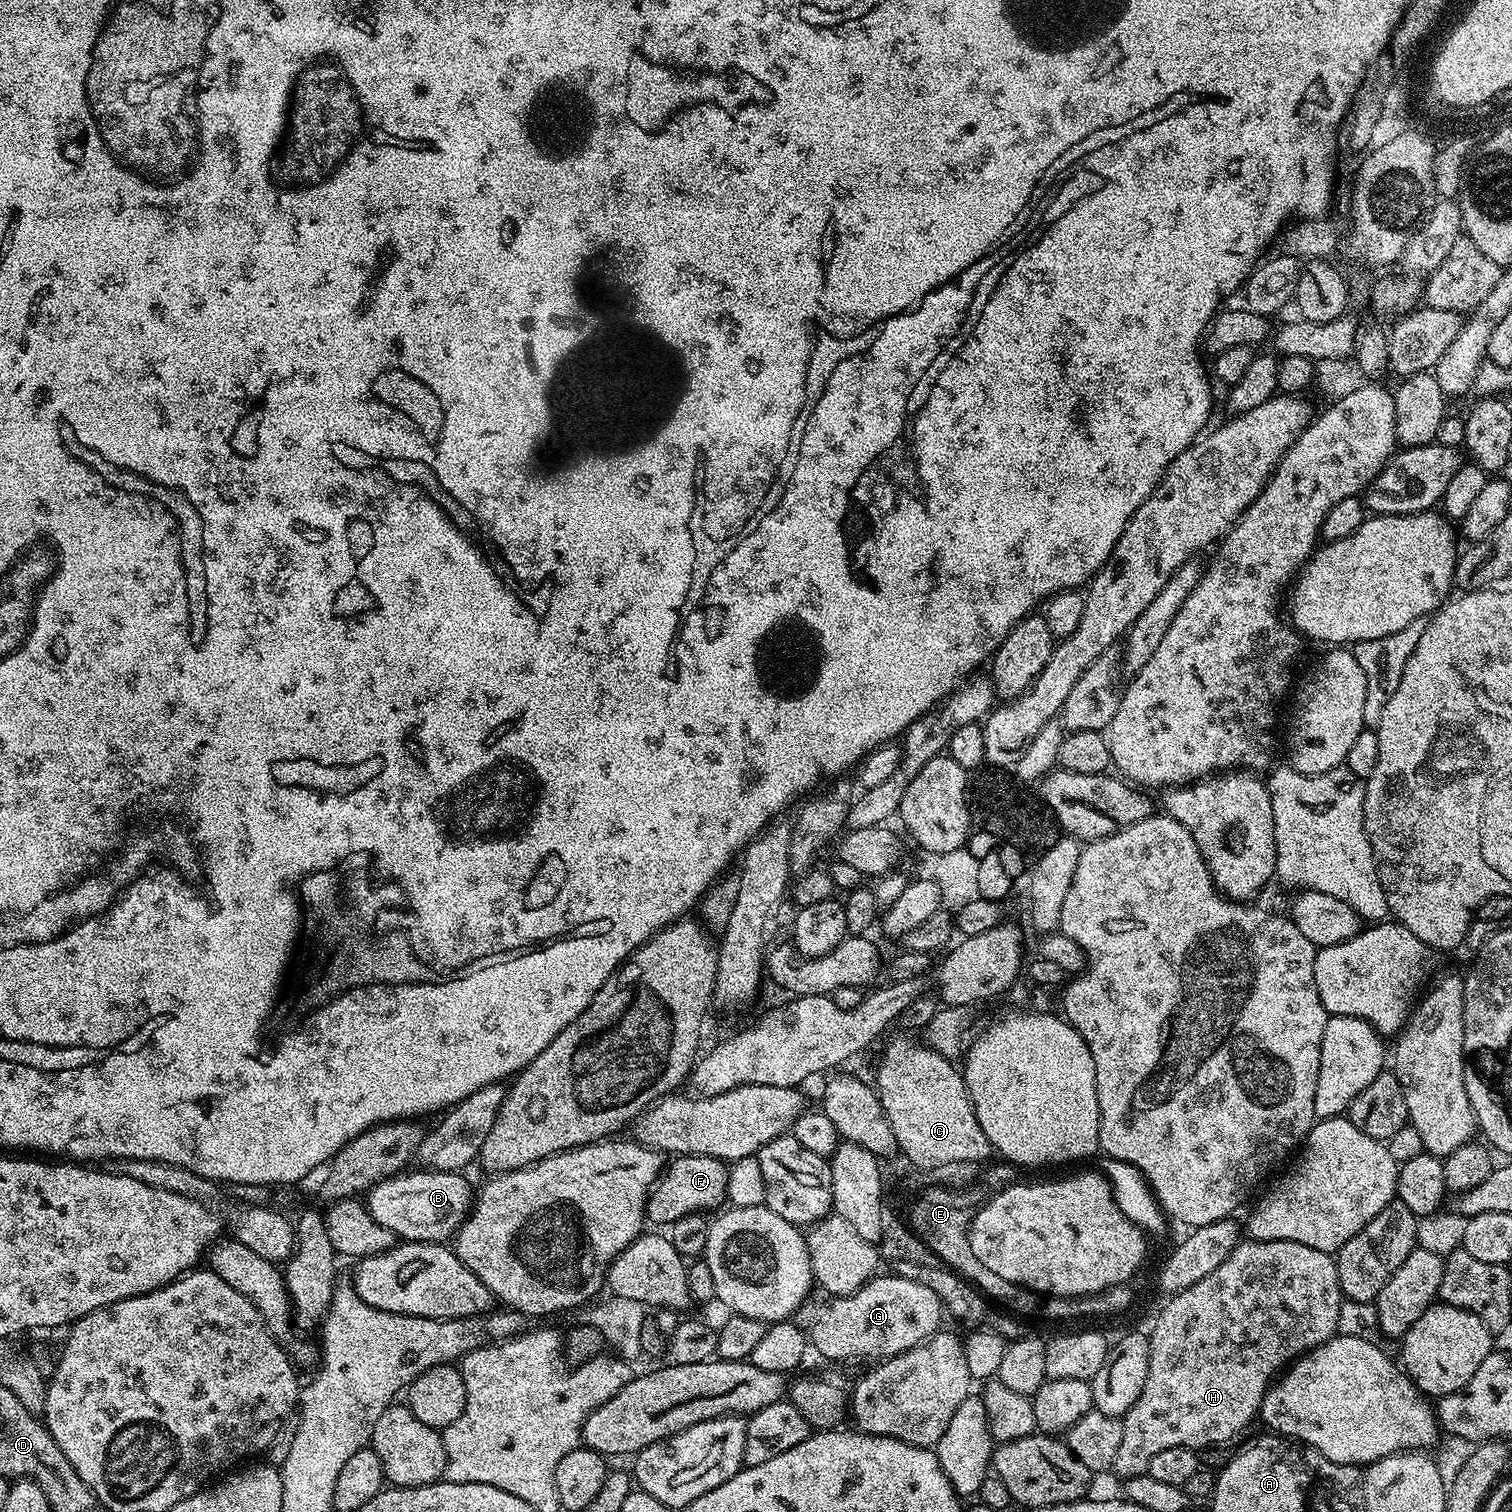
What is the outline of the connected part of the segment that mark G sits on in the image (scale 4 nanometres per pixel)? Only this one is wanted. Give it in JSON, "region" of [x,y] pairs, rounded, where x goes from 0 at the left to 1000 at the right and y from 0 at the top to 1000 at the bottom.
{"region":[[[589,843],[577,843],[567,854],[561,857],[554,857],[548,859],[548,863],[543,864],[540,870],[536,880],[536,889],[540,892],[548,899],[577,899],[581,901],[587,899],[597,894],[599,892],[603,892],[606,889],[610,889],[616,883],[616,876],[623,874],[623,863],[620,856],[615,853],[615,851],[610,851],[607,848],[598,847],[596,844]]]}

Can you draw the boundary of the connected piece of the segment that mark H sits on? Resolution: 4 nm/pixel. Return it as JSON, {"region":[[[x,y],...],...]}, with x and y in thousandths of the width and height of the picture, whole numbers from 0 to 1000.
{"region":[[[826,819],[825,821],[818,823],[817,827],[811,832],[811,835],[808,835],[808,837],[806,837],[806,840],[798,843],[798,845],[795,845],[795,848],[790,848],[790,851],[777,855],[773,859],[775,860],[768,866],[767,871],[765,872],[765,876],[763,877],[762,881],[761,880],[759,884],[761,898],[759,899],[758,917],[755,917],[755,922],[753,922],[753,927],[750,927],[750,930],[747,930],[746,935],[742,937],[743,940],[742,954],[739,956],[739,962],[737,964],[735,974],[741,976],[741,979],[745,979],[751,976],[757,976],[761,970],[761,964],[763,964],[763,962],[767,962],[768,959],[771,959],[773,956],[784,956],[796,959],[798,955],[810,955],[812,952],[816,952],[828,938],[829,940],[831,938],[833,929],[836,927],[842,911],[853,901],[859,899],[863,894],[874,890],[878,886],[880,886],[882,884],[884,883],[887,859],[884,834],[879,829],[869,827],[869,824],[861,824],[861,821],[853,821],[853,820]]]}

